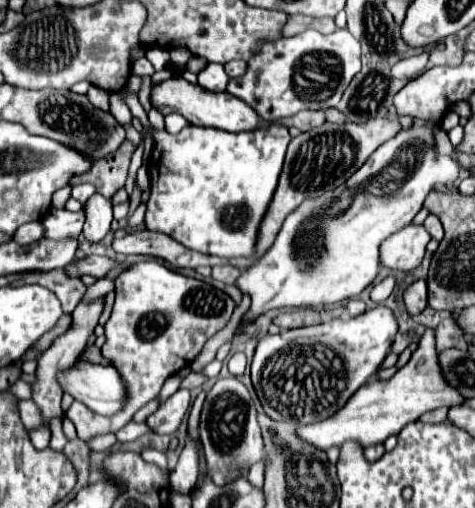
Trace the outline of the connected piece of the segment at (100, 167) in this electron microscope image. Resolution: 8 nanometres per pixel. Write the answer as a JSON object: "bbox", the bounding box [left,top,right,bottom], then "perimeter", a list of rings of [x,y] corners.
{"bbox":[72,140,134,198],"perimeter":[[[126,140],[114,154],[108,154],[108,158],[94,162],[94,166],[88,174],[76,176],[72,180],[72,184],[92,182],[98,194],[102,194],[104,198],[112,198],[114,192],[118,188],[122,188],[126,182],[132,152],[134,152],[134,146],[132,146],[132,142]]]}

